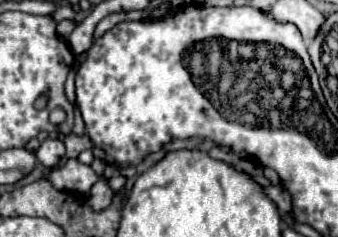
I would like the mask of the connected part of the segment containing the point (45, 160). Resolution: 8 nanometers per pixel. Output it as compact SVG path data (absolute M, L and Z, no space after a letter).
M45 140L41 146L39 146L39 150L35 152L35 156L37 156L37 160L45 166L45 168L55 168L59 162L61 162L61 158L65 156L65 146L63 146L63 142L57 142L57 140Z

